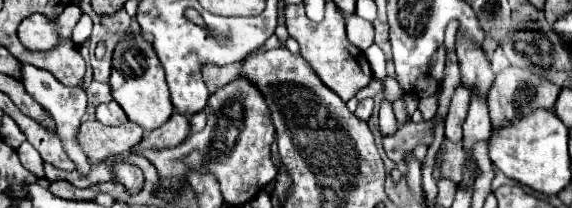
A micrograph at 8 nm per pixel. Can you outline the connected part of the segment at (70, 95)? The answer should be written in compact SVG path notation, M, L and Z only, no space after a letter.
M20 64L22 68L22 84L26 88L26 92L42 106L46 108L46 112L54 118L56 122L56 132L64 144L64 150L68 152L68 156L74 160L76 164L76 170L86 174L90 170L90 160L84 156L84 152L80 150L80 146L76 144L76 132L78 132L78 126L80 126L80 120L82 120L82 114L86 110L86 94L84 90L78 86L78 88L68 88L64 84L60 84L50 72L42 70L42 68L34 68L30 64Z

